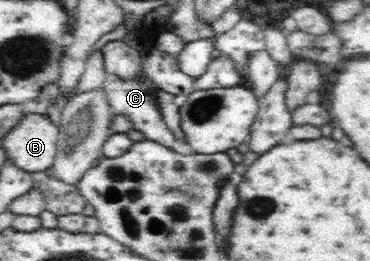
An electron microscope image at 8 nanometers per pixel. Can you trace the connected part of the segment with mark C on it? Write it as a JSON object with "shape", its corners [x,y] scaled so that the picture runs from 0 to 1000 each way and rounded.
{"shape":[[[384,268],[373,284],[373,299],[368,291],[327,299],[316,284],[297,284],[281,307],[276,330],[292,395],[303,410],[303,429],[316,441],[316,456],[346,460],[354,471],[357,498],[384,510],[384,521],[400,536],[438,548],[481,590],[514,594],[524,586],[514,556],[497,536],[481,536],[449,479],[438,410],[427,406],[432,398],[427,395],[427,352],[435,345],[403,291],[384,291]]]}

